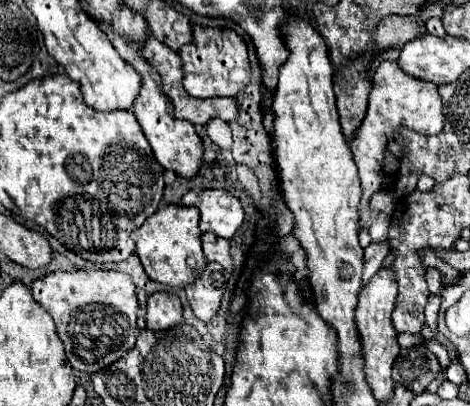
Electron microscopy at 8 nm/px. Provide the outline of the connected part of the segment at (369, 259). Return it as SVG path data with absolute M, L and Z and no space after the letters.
M380 242L380 244L370 244L364 250L364 272L362 272L362 288L366 286L366 282L370 282L370 278L380 270L382 260L388 256L388 242Z

